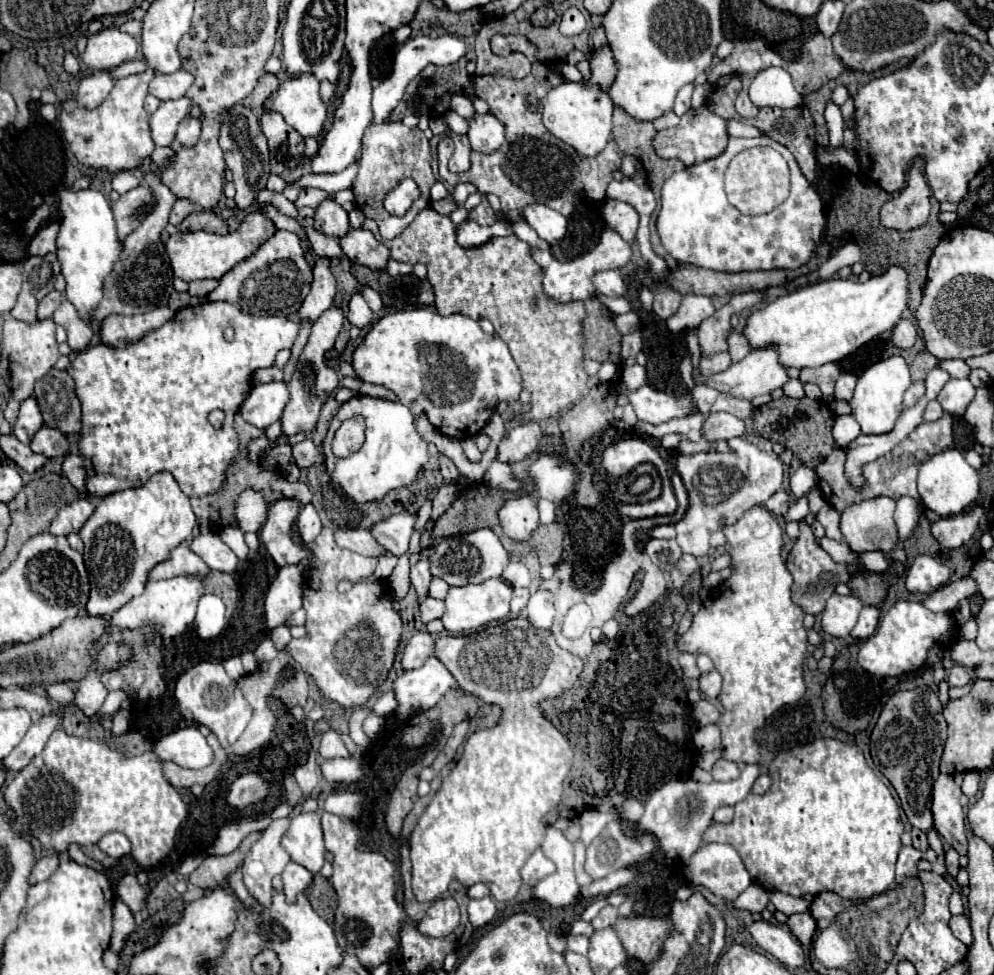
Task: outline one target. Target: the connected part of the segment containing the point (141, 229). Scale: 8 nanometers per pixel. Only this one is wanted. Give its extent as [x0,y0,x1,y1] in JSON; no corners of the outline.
[92,172,176,322]

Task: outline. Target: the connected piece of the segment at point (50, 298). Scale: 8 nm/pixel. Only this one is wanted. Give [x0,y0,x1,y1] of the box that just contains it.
[38,290,64,320]

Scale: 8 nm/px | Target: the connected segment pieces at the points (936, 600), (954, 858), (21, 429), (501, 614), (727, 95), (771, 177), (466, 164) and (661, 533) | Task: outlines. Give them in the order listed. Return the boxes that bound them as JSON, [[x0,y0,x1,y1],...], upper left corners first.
[[922,578,978,612],[946,848,960,878],[14,398,42,444],[442,578,512,634],[708,78,740,120],[726,148,790,216],[446,130,470,172],[652,524,676,540]]

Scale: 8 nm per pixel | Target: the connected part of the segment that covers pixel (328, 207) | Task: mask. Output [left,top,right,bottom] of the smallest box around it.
[314,198,348,238]

